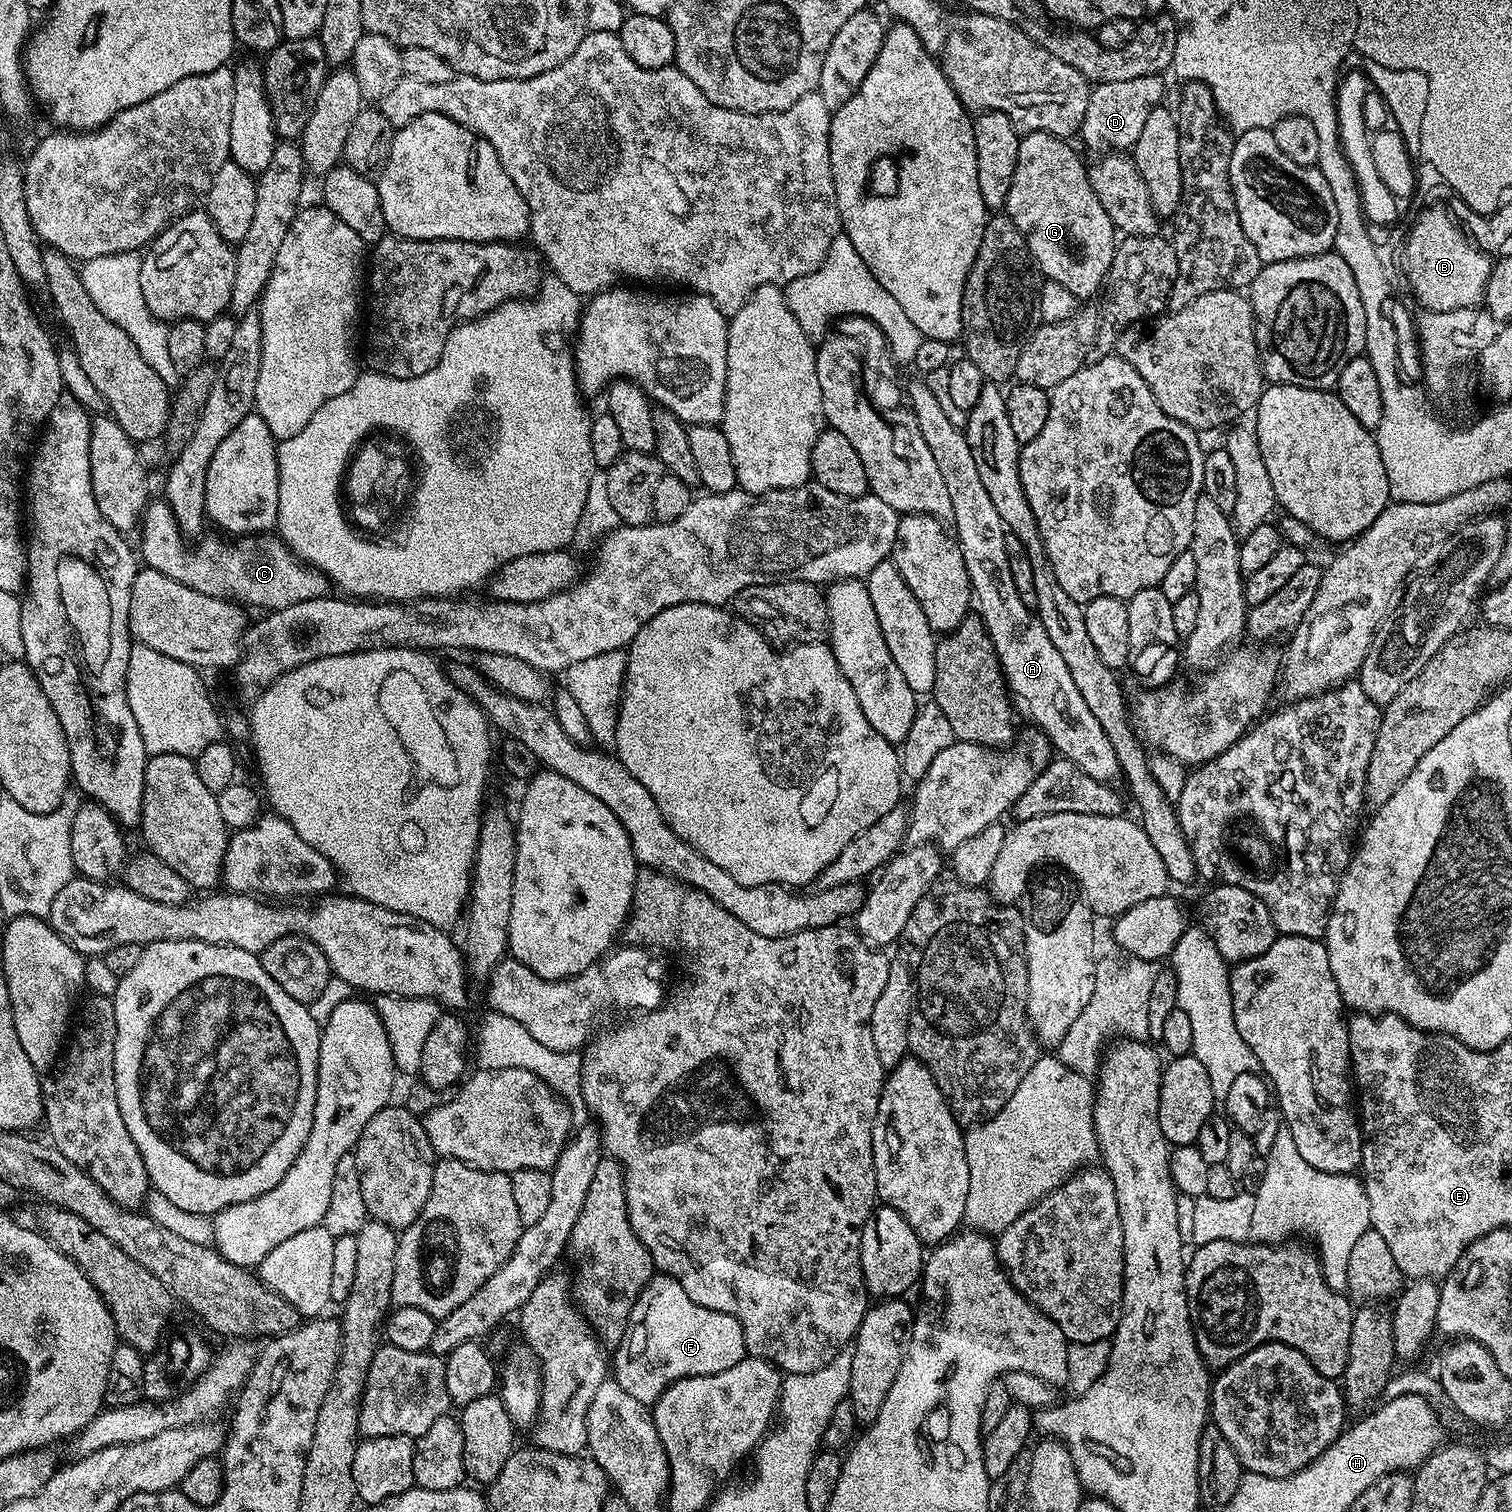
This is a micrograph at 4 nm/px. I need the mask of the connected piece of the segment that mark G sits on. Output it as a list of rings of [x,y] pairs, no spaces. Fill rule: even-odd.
[[[1030,132],[1021,135],[1020,145],[1018,146],[1018,158],[1014,162],[1014,182],[1010,182],[1010,194],[1006,205],[1006,215],[1012,219],[1014,226],[1018,226],[1018,230],[1022,230],[1022,234],[1028,243],[1028,251],[1034,261],[1035,267],[1040,268],[1045,273],[1047,279],[1058,282],[1061,286],[1066,286],[1066,290],[1070,290],[1070,294],[1074,294],[1077,298],[1084,296],[1092,296],[1101,291],[1102,285],[1105,283],[1108,275],[1108,267],[1112,265],[1112,255],[1116,252],[1118,243],[1118,233],[1116,228],[1110,222],[1110,218],[1106,214],[1106,210],[1102,210],[1102,202],[1098,202],[1098,194],[1094,194],[1094,190],[1088,181],[1088,170],[1085,161],[1080,161],[1080,156],[1071,148],[1067,139],[1059,136],[1052,136],[1049,132]]]

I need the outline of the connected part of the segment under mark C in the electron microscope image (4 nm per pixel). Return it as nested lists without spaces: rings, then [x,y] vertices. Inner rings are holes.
[[[163,498],[153,499],[144,509],[143,528],[144,537],[140,540],[140,546],[138,545],[143,563],[166,574],[166,578],[174,578],[207,596],[217,596],[219,600],[229,599],[244,606],[253,604],[256,608],[264,608],[260,610],[275,610],[329,595],[328,577],[315,567],[301,562],[279,535],[252,534],[247,538],[237,539],[240,540],[237,544],[232,538],[208,536],[197,548],[188,552],[176,517],[172,515],[167,500]]]

